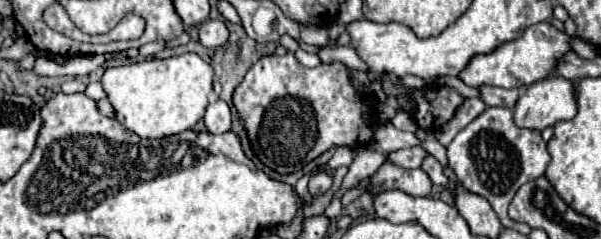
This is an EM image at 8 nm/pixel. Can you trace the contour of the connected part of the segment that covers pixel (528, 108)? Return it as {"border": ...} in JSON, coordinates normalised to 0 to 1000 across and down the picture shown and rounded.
{"border":[[[933,318],[884,351],[870,377],[854,452],[854,502],[864,536],[897,552],[930,502],[950,502],[957,477],[960,427],[953,402],[953,343]]]}

